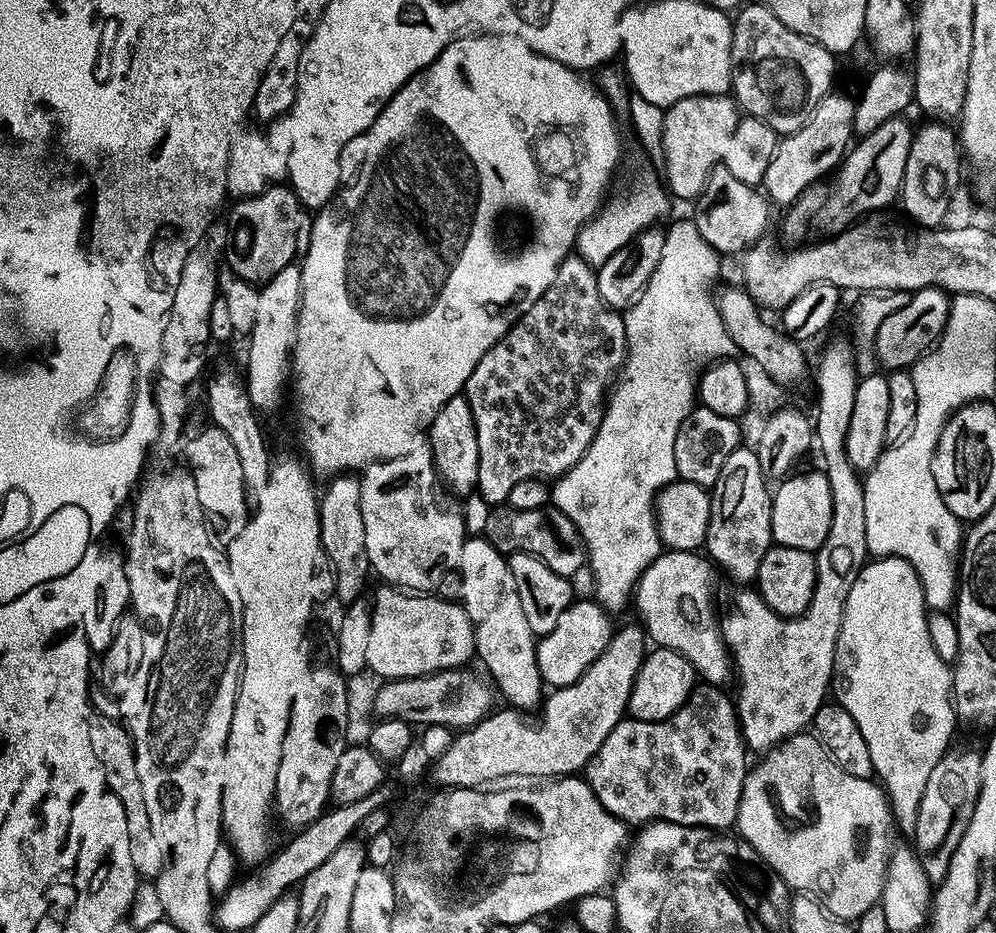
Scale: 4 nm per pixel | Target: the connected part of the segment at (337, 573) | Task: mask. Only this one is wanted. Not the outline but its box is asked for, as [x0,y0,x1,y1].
[319,474,370,606]

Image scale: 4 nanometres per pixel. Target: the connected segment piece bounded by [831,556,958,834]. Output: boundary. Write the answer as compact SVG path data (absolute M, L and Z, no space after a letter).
M882 556L865 563L859 574L856 575L856 581L850 590L848 601L844 607L844 616L840 619L840 633L836 643L834 666L832 667L831 687L834 689L835 703L841 704L846 710L850 710L850 718L854 718L854 722L858 722L858 730L862 730L862 738L866 738L866 746L870 749L873 773L879 777L884 791L888 793L895 823L898 825L899 831L901 828L908 834L915 833L916 811L922 802L922 794L926 790L926 781L929 780L934 766L938 766L938 762L953 743L952 731L955 730L956 724L958 725L958 717L952 702L952 668L949 661L942 659L937 654L934 642L930 642L928 618L929 613L926 611L924 602L924 587L921 586L918 574L910 566L910 562L906 562L901 556Z

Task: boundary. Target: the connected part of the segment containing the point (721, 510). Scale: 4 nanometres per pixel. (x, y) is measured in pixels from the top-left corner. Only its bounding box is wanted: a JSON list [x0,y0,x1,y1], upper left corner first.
[704,446,773,581]

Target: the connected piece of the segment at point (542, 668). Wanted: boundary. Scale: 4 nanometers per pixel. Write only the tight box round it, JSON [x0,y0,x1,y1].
[535,599,614,689]

